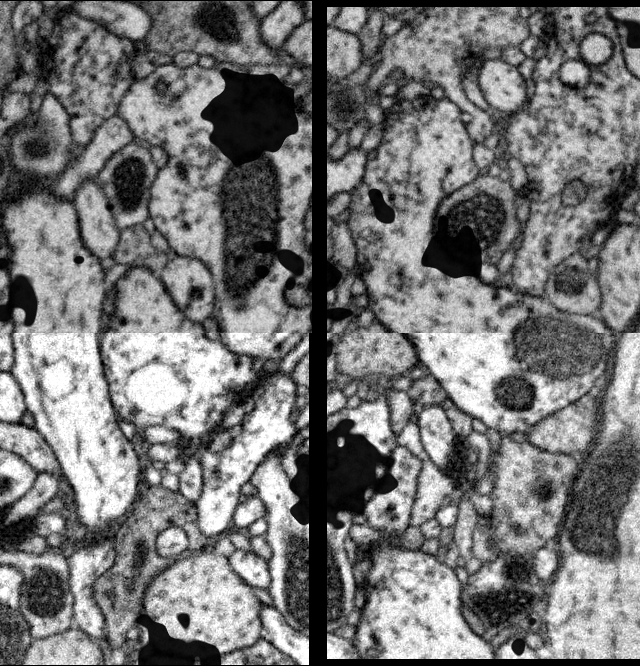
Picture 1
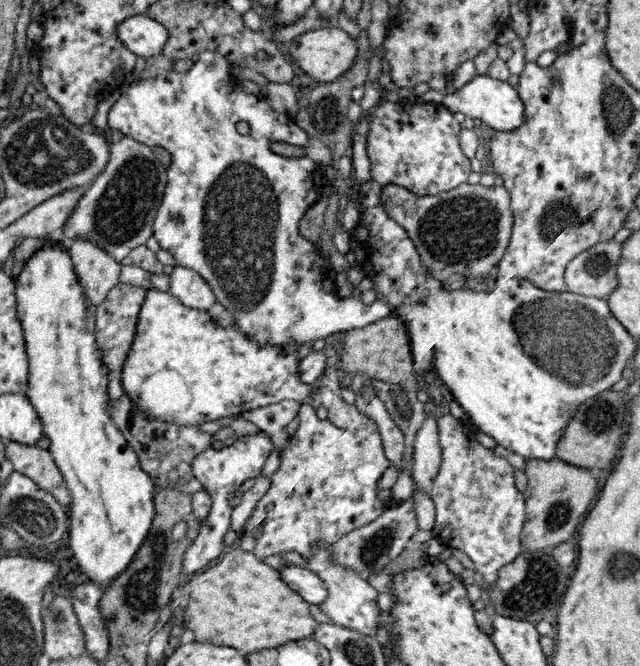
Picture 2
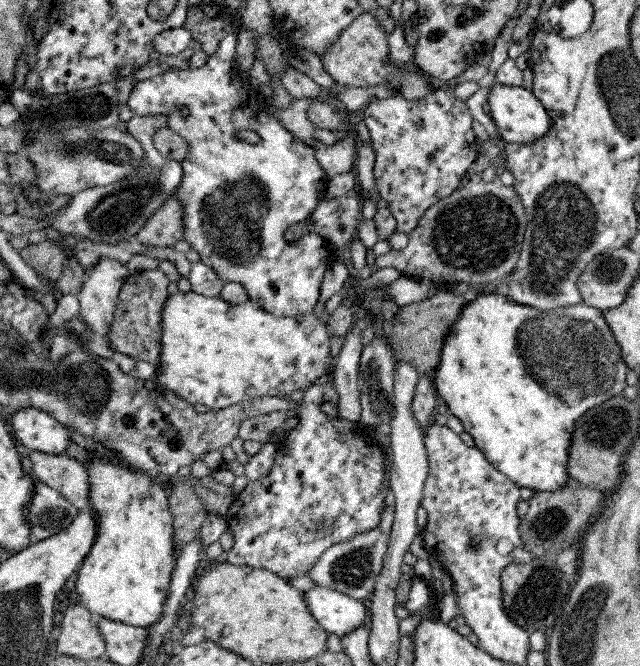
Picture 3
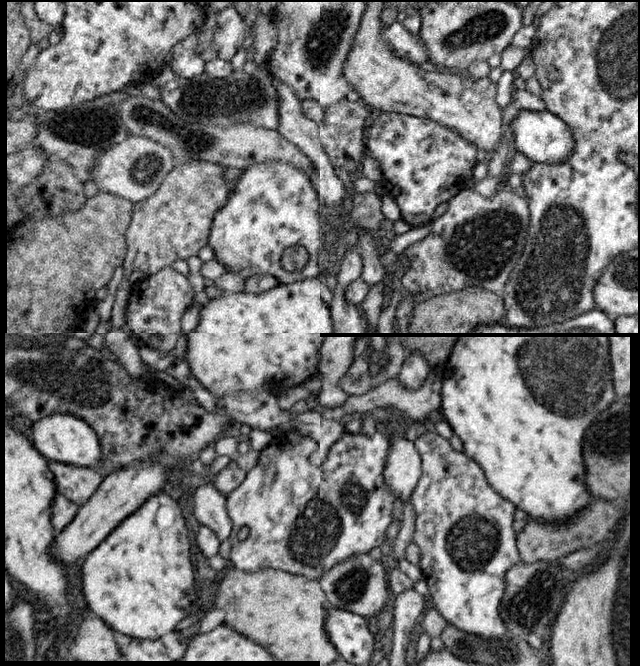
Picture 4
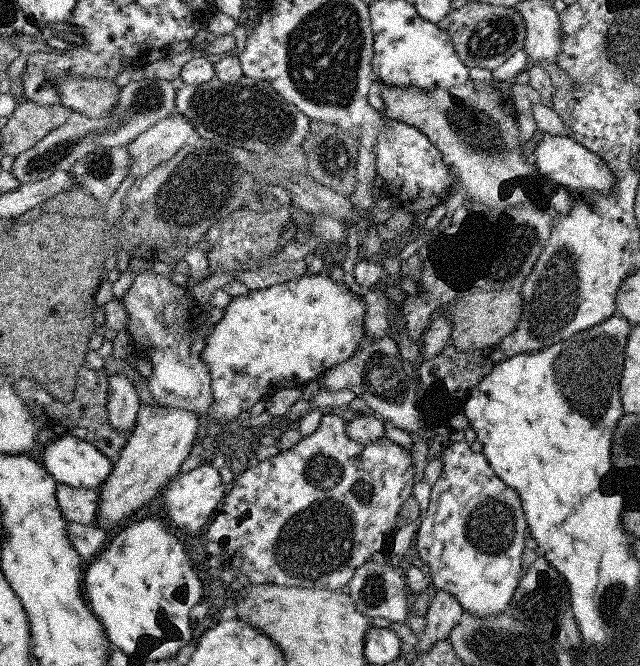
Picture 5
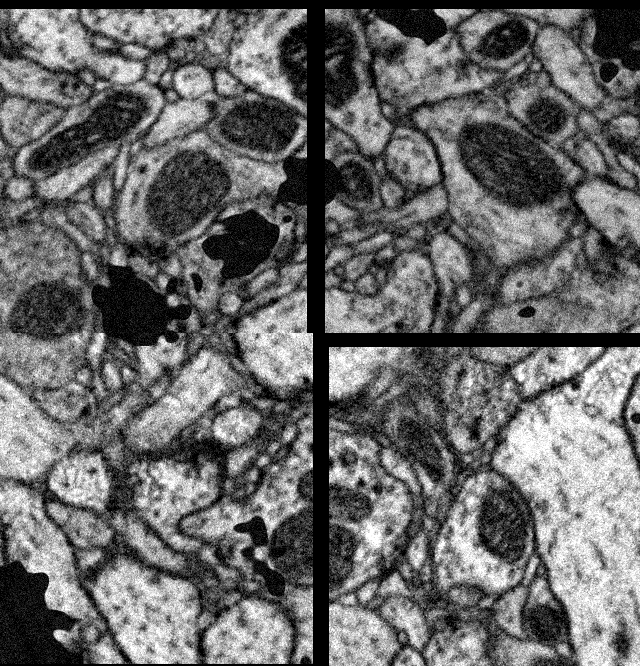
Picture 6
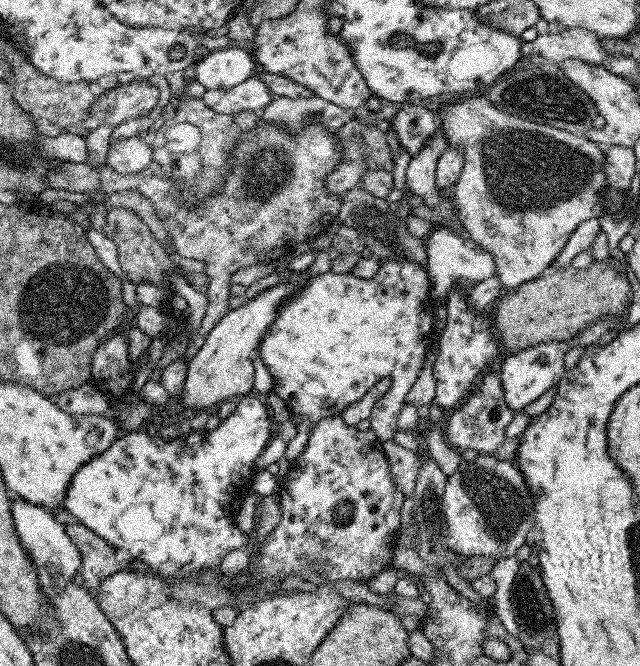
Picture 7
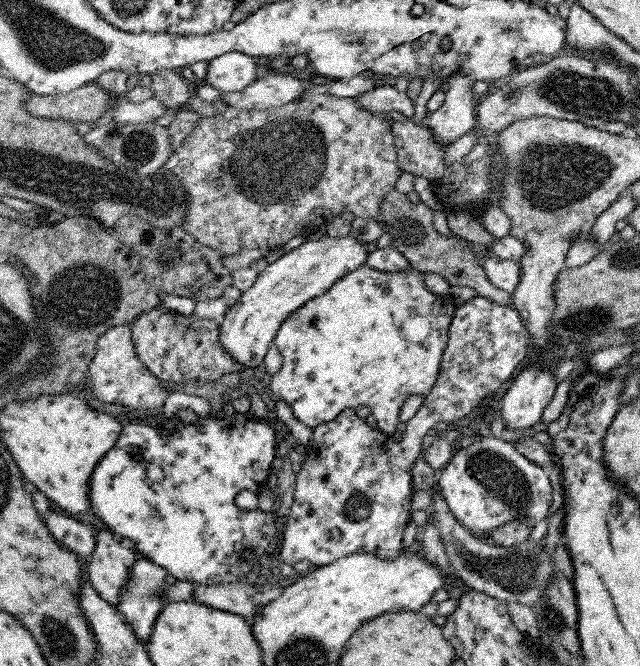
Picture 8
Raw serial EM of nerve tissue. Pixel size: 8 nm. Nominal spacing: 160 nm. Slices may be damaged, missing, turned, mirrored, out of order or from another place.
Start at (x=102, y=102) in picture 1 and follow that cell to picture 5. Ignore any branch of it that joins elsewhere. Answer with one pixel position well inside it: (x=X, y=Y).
(x=124, y=10)

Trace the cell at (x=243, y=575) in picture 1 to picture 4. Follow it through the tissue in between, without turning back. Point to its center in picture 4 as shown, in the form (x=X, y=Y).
(x=348, y=634)

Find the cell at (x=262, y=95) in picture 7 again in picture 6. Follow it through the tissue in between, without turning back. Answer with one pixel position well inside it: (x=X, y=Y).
(x=177, y=121)

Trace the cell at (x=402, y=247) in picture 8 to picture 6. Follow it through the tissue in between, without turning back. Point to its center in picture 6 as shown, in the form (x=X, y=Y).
(x=172, y=194)

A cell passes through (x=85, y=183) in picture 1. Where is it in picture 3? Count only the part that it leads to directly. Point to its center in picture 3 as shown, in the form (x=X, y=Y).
(x=96, y=300)

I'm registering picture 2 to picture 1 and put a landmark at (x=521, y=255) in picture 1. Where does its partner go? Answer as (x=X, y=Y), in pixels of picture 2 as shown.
(x=506, y=256)

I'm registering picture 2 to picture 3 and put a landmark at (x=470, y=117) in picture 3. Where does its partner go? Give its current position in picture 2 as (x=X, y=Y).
(x=461, y=125)

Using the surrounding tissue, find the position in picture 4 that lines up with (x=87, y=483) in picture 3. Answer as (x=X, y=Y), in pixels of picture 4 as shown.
(x=92, y=477)

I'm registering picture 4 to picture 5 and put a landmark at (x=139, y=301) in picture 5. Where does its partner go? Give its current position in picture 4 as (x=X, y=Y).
(x=146, y=302)

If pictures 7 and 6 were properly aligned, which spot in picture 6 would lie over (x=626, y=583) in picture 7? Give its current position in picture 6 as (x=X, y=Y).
(x=634, y=596)

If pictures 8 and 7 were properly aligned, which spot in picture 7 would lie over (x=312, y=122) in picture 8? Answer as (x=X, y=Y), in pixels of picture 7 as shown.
(x=302, y=128)

